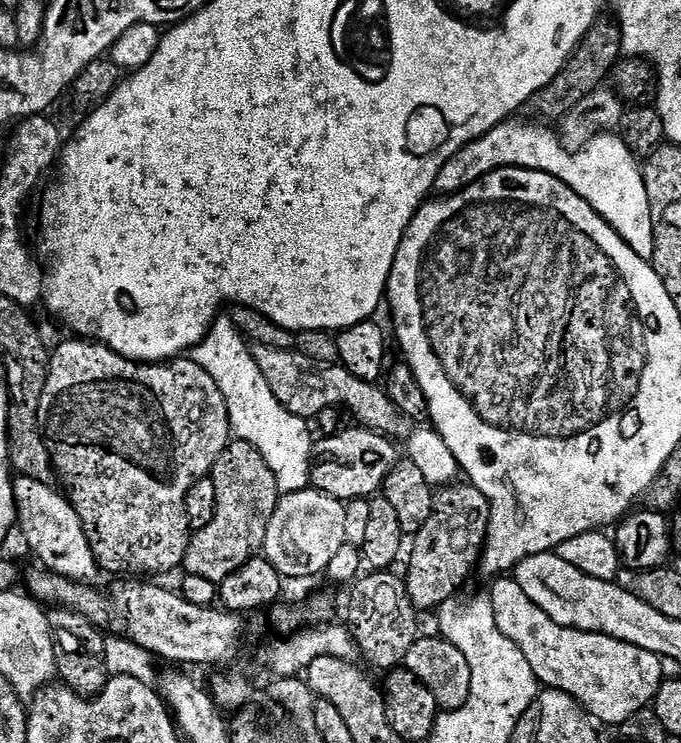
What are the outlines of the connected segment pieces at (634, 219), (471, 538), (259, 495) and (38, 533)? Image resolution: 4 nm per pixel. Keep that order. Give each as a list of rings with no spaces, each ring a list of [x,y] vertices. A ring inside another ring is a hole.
[[[509,118],[503,124],[494,126],[494,130],[490,130],[482,138],[458,150],[458,154],[454,154],[454,158],[450,158],[450,162],[446,162],[442,170],[438,170],[435,191],[440,194],[461,192],[466,186],[477,184],[486,174],[499,168],[529,168],[548,172],[551,176],[558,177],[566,186],[570,186],[574,194],[585,200],[632,247],[634,254],[638,254],[643,260],[651,261],[654,254],[654,230],[650,214],[650,198],[646,194],[641,161],[628,149],[626,142],[616,134],[598,135],[585,146],[583,151],[568,152],[561,144],[559,135],[553,129],[552,132],[548,129],[551,127],[547,123],[527,124],[520,119]]]
[[[453,482],[435,493],[430,522],[411,541],[412,557],[408,560],[406,583],[417,610],[439,609],[471,578],[482,560],[489,518],[490,502],[473,484]]]
[[[237,439],[229,442],[222,454],[218,454],[218,462],[214,462],[210,479],[218,494],[214,522],[191,533],[182,568],[187,575],[206,578],[218,586],[230,578],[238,566],[246,566],[246,562],[263,549],[266,526],[270,526],[270,518],[282,493],[278,490],[270,466],[266,466],[266,458],[262,458],[250,442]]]
[[[17,475],[12,481],[14,490],[14,502],[16,503],[16,519],[18,521],[18,532],[24,535],[28,548],[41,560],[43,567],[49,572],[57,572],[59,576],[65,576],[71,580],[77,580],[80,584],[97,583],[96,579],[102,576],[102,569],[96,563],[96,556],[92,553],[92,547],[88,541],[86,530],[82,526],[82,518],[74,510],[71,500],[67,495],[55,492],[52,484],[44,484],[29,476]]]

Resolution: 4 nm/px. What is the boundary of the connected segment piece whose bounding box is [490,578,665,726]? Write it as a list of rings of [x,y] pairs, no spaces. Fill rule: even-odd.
[[[500,578],[493,584],[496,585],[490,589],[490,595],[498,630],[526,654],[530,670],[534,670],[544,688],[557,688],[570,694],[593,721],[609,726],[626,722],[630,714],[638,714],[638,710],[655,701],[665,679],[659,656],[618,638],[558,626],[558,622],[542,614],[542,610],[522,594],[522,586],[518,586],[515,578]]]

